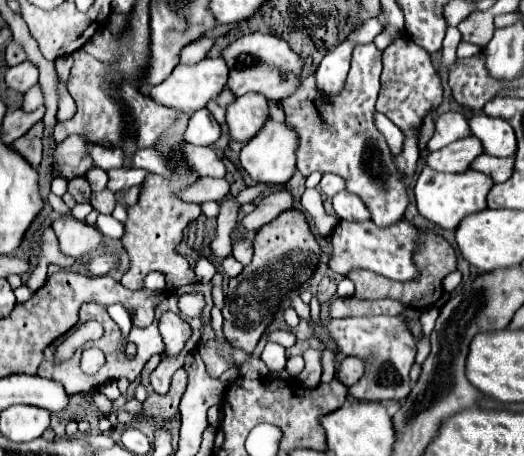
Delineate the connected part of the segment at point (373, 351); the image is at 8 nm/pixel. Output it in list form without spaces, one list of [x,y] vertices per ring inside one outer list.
[[[350,317],[350,319],[330,319],[324,325],[324,333],[338,345],[342,353],[354,353],[364,359],[366,371],[364,377],[352,385],[348,391],[356,399],[364,401],[386,401],[386,399],[404,399],[410,393],[408,373],[416,357],[416,337],[410,333],[404,317]]]

